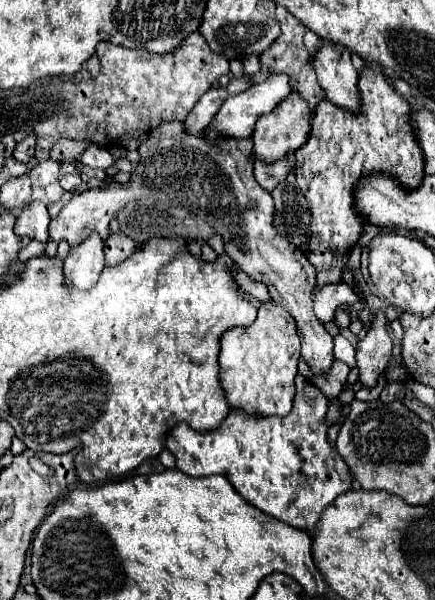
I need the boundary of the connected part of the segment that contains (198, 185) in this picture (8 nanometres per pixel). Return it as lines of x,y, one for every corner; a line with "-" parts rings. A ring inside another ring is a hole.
181,121
161,123
151,129
147,141
139,145
137,151
141,159
131,171
129,181
119,183
115,177
107,177
101,187
75,195
61,209
57,219
51,219
49,237
57,243
67,239
71,245
81,245
93,231
97,231
101,239
107,241
109,223
117,219
119,211
129,201
153,199
159,203
181,205
187,211
205,217
205,221
223,235
225,251
233,263
237,263
251,279
267,285
271,299
291,313
301,339
301,359
311,367
313,375
325,375
335,357
333,337
313,313
313,293
317,287
315,269
303,251
273,229
273,199
253,177
251,149
251,139
221,137
211,143
209,139
203,139
203,133
189,135
-
249,199
257,201
255,211
247,211

